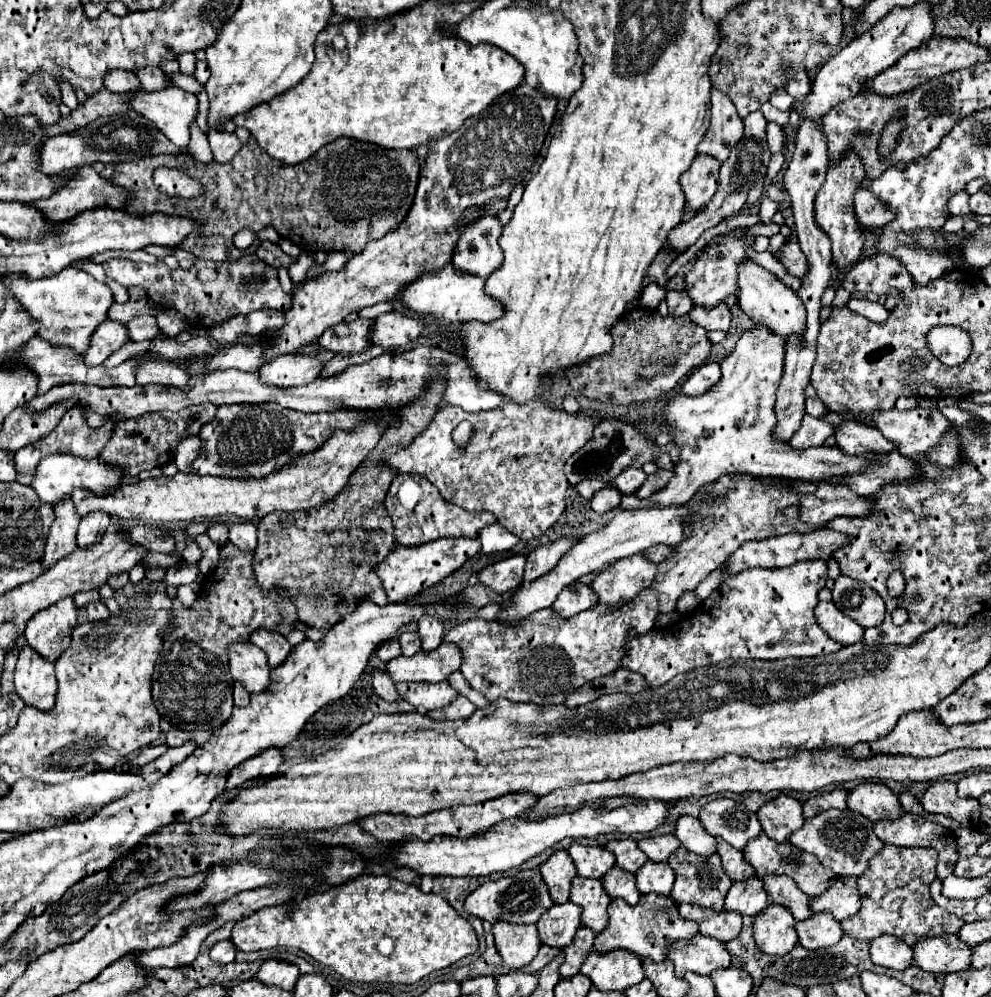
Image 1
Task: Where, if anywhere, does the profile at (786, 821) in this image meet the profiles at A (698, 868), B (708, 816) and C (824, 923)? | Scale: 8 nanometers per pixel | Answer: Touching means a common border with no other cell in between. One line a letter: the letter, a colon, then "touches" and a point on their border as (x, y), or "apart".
A: apart
B: touches (759, 821)
C: apart

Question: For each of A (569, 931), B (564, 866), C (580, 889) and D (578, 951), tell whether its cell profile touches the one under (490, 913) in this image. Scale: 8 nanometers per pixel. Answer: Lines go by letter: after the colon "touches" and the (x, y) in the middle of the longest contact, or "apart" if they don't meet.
A: touches (543, 913)
B: touches (546, 886)
C: apart
D: apart

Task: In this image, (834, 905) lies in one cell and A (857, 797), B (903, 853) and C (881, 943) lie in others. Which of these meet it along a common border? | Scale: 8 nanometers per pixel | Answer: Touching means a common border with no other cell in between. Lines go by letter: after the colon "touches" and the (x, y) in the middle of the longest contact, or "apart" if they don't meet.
A: apart
B: touches (860, 901)
C: apart

